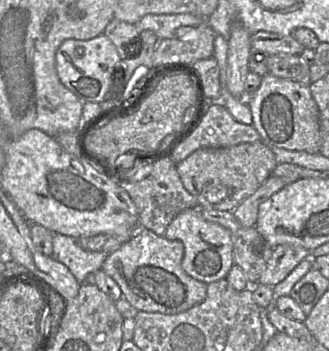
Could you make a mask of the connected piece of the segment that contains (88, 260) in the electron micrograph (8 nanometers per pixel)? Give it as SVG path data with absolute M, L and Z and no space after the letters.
M53 234L52 258L68 267L75 279L85 283L88 274L101 269L103 262L110 253L84 250L78 244L78 239L62 234Z

